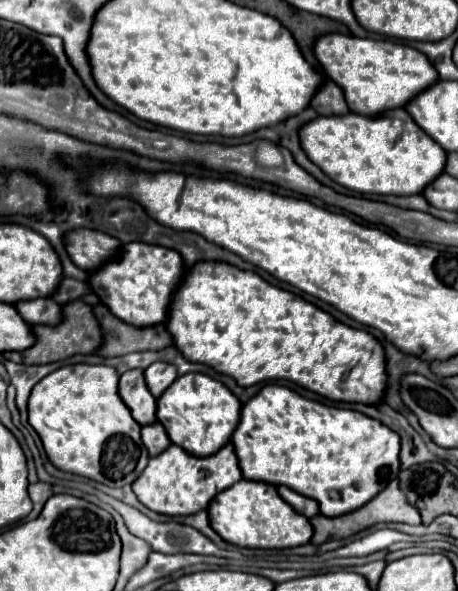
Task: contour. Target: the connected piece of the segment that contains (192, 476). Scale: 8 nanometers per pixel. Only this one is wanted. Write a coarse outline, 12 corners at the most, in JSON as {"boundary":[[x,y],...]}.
{"boundary":[[171,444],[133,492],[157,514],[205,510],[241,470],[227,444],[205,458]]}

